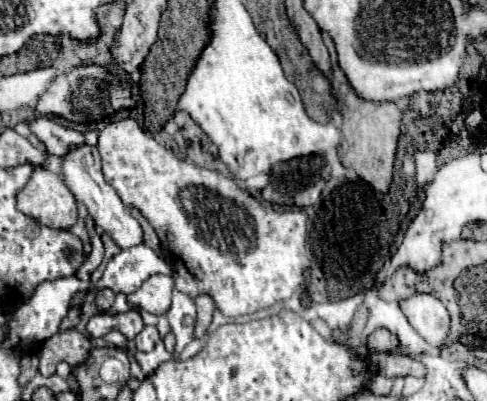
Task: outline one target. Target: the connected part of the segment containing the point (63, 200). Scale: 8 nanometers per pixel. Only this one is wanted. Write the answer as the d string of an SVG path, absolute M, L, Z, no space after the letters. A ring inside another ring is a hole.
M42 167L34 169L28 185L18 195L18 209L52 229L70 229L78 219L76 199L70 189L58 175Z

